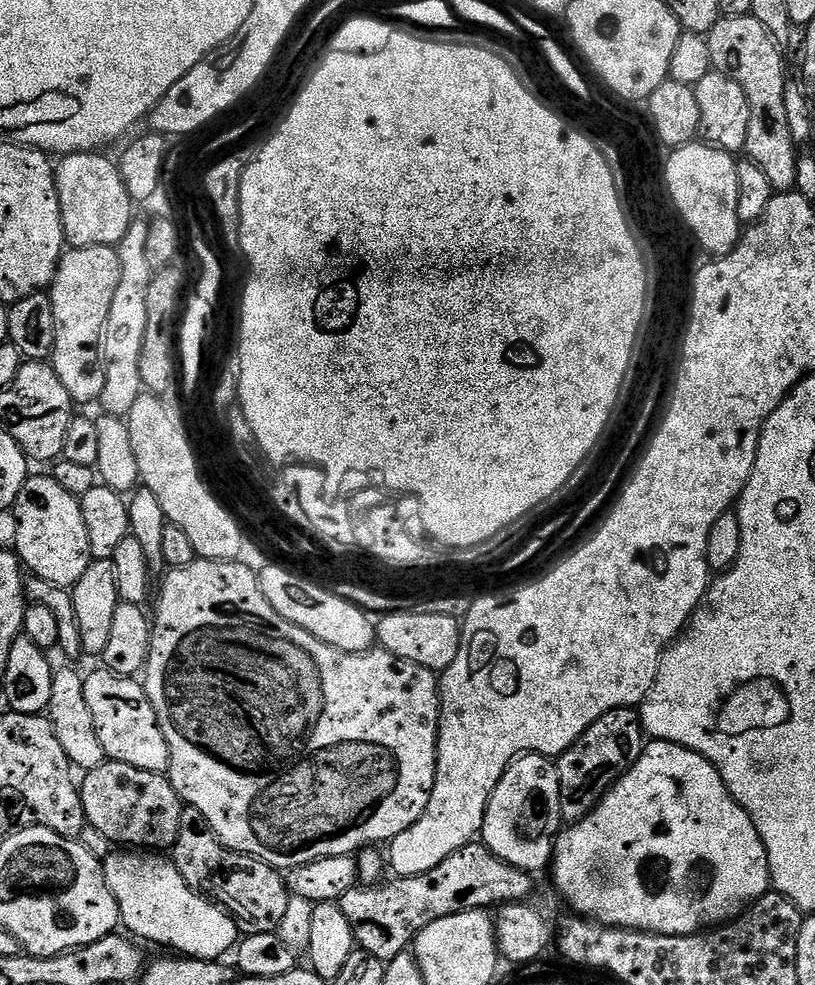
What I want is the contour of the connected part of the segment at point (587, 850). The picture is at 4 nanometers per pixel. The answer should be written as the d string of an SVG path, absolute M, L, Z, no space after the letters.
M649 739L644 746L644 753L634 762L634 766L600 799L598 806L586 818L569 823L556 837L556 848L552 852L550 873L560 896L573 908L575 915L587 918L597 924L609 928L634 928L638 932L657 932L663 936L694 936L701 930L713 926L723 926L741 916L762 899L770 890L768 874L768 855L764 849L762 838L750 822L750 814L734 802L730 790L726 790L726 782L718 774L718 770L709 760L702 758L694 750L686 746L678 746L674 742Z

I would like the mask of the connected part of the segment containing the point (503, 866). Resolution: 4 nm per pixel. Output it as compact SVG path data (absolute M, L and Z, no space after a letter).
M473 842L462 846L462 850L450 854L450 858L434 866L434 870L417 876L402 876L390 880L379 886L357 886L346 890L346 894L342 894L342 898L338 901L342 914L346 914L346 922L350 922L350 930L354 934L357 945L363 951L374 954L374 958L385 962L405 952L415 941L416 935L438 918L468 912L471 908L492 910L497 906L527 901L531 897L528 895L532 892L533 877L520 868L502 862L483 842Z

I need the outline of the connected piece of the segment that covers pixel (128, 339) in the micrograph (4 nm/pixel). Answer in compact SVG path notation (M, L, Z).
M133 219L125 237L115 246L120 263L118 290L114 290L114 302L110 302L110 314L106 318L102 359L106 370L106 386L102 386L98 404L107 415L127 418L134 410L134 402L145 391L142 382L142 342L146 338L146 294L154 275L146 259L146 238L149 237L151 223L146 219Z

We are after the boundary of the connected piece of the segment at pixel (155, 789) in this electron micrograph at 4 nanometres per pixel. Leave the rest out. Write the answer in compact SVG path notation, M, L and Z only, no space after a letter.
M108 760L94 770L84 772L78 787L87 827L98 830L98 834L106 834L112 845L128 850L170 850L175 846L182 801L165 773L138 770L138 766L126 766L126 762Z

